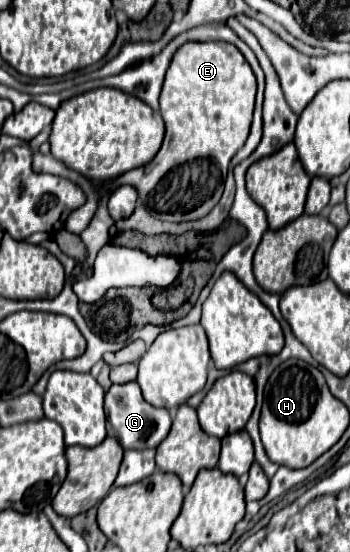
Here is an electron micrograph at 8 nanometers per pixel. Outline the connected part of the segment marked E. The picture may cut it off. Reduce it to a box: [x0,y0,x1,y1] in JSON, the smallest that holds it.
[118,42,256,222]

